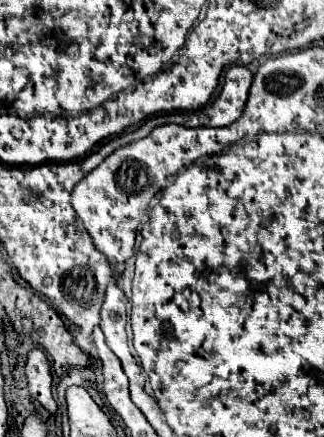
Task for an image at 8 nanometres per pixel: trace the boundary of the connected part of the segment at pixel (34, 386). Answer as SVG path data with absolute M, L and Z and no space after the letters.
M33 349L29 353L27 365L25 365L25 375L27 375L27 389L33 399L37 399L51 415L57 413L57 403L51 393L51 371L49 371L49 361L43 355L41 349Z

